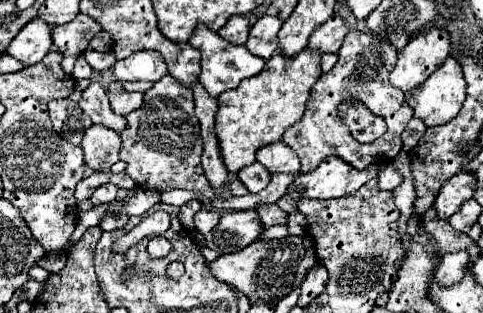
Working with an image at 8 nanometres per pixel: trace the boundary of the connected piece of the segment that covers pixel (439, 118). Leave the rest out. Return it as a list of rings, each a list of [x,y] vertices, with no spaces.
[[[448,56],[446,62],[424,84],[414,88],[406,96],[406,102],[414,110],[414,118],[420,118],[426,126],[442,126],[460,112],[464,98],[466,98],[466,80],[462,68],[454,56]]]

